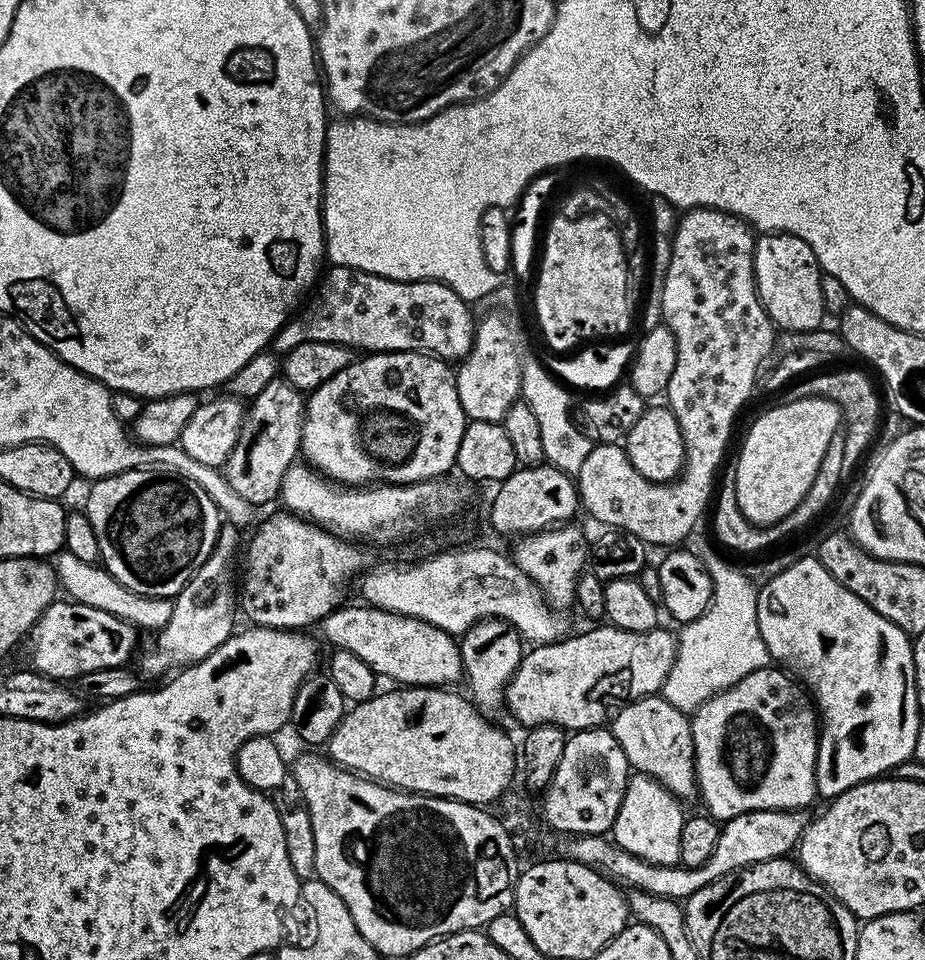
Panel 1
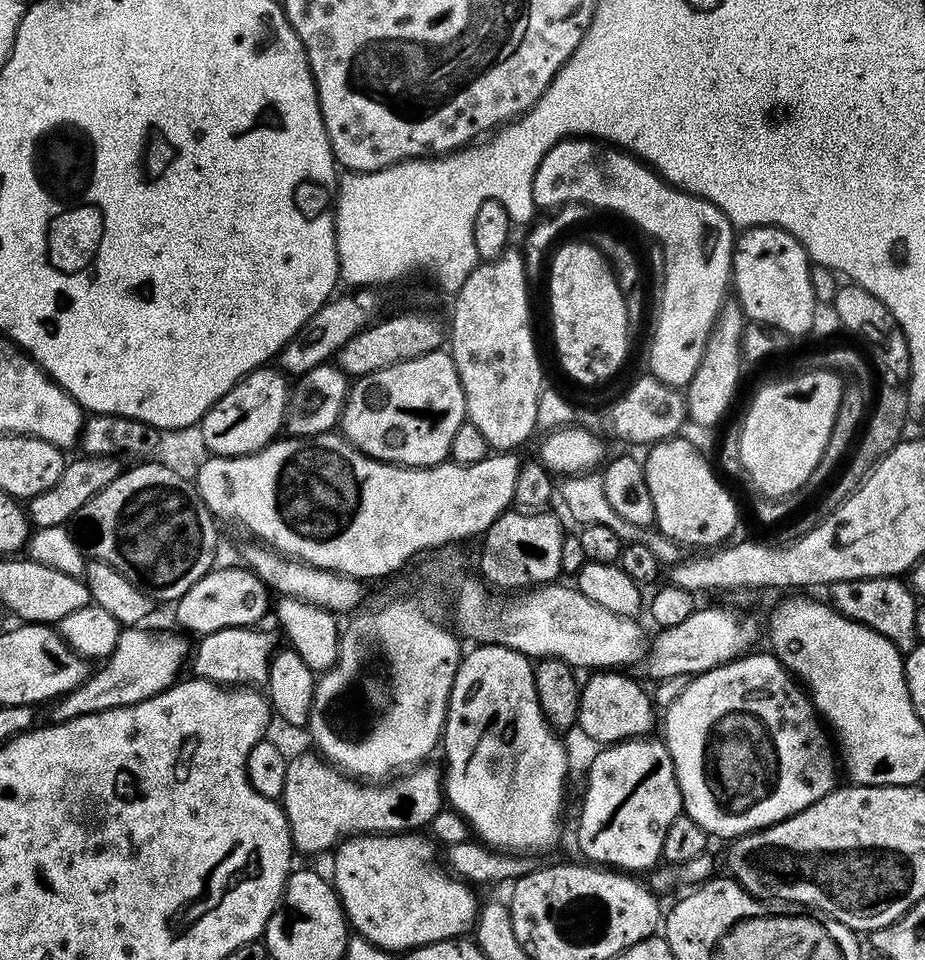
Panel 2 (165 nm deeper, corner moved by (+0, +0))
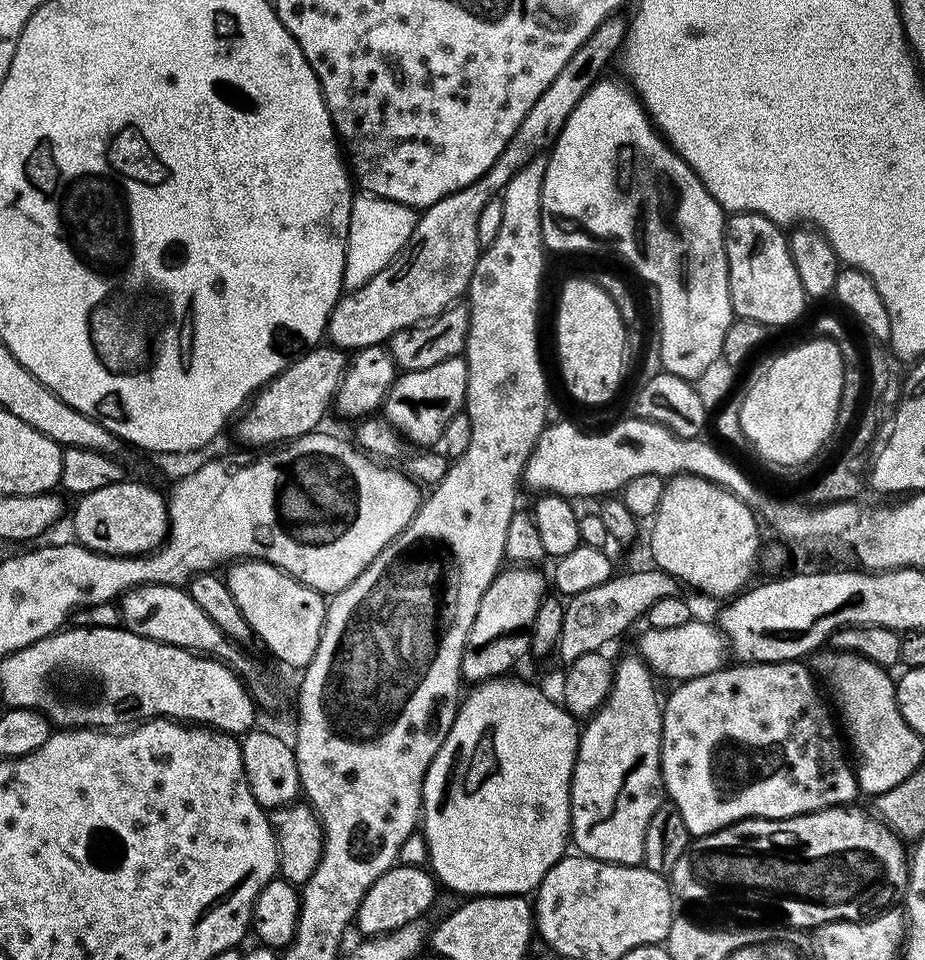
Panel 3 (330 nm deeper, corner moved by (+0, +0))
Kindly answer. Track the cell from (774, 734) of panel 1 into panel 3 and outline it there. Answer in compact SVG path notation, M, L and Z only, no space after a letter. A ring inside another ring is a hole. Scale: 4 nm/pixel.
M740 662L740 663L737 663L737 664L736 664L736 665L735 665L735 666L736 666L736 667L737 667L737 668L732 668L732 667L733 667L733 666L725 666L725 667L723 667L723 668L719 668L719 669L718 669L718 670L717 670L717 672L715 672L715 673L714 673L714 674L706 674L706 675L705 675L705 676L703 676L703 677L702 677L702 678L694 678L694 679L693 679L693 680L685 680L685 681L683 681L683 682L680 682L680 683L677 683L677 684L676 684L676 685L675 685L675 687L673 687L673 688L676 688L676 689L674 689L674 690L673 690L673 692L672 692L672 693L670 693L670 694L669 694L669 696L668 696L668 700L667 700L667 696L666 696L666 699L665 699L665 700L664 700L664 701L663 701L663 704L662 704L662 711L663 711L663 713L664 713L664 725L663 725L663 726L662 726L662 738L661 738L661 739L660 739L660 773L662 773L662 775L664 775L664 790L665 790L665 793L666 793L666 796L667 796L667 799L668 799L668 800L669 800L669 801L670 801L670 802L671 802L671 804L672 804L672 805L673 805L673 806L674 806L674 807L676 807L676 809L677 809L677 810L678 810L678 814L682 814L682 822L686 822L686 830L687 830L687 831L688 831L688 835L689 835L689 837L692 837L692 838L699 838L699 837L701 837L701 836L711 836L711 835L712 835L712 833L714 833L714 832L719 832L719 831L721 831L721 830L723 830L723 829L725 829L725 828L727 828L727 827L729 827L729 826L736 826L736 825L739 825L739 823L738 823L738 822L739 822L739 820L741 820L741 822L747 822L747 821L749 821L749 820L751 820L751 819L753 819L753 818L755 818L755 819L757 819L757 820L787 820L787 821L791 821L791 819L792 819L792 817L794 817L794 816L803 816L803 817L807 817L807 816L808 816L808 815L809 815L809 814L811 814L811 813L813 813L813 812L820 812L820 811L822 811L822 809L823 809L823 808L839 808L839 807L841 807L841 806L848 806L848 805L851 805L851 804L852 804L852 803L853 803L853 801L855 801L855 800L852 800L852 799L854 799L854 798L855 798L855 796L858 796L858 785L857 785L857 782L856 782L856 773L855 773L855 771L854 771L854 768L853 768L853 765L852 765L852 764L851 764L851 763L850 763L850 756L849 756L849 753L848 753L848 752L847 752L847 751L846 751L846 744L845 744L845 741L844 741L844 740L843 740L843 739L842 739L842 732L841 732L841 729L840 729L840 728L839 728L839 727L838 727L838 724L837 724L837 721L836 721L836 720L835 720L835 719L834 719L834 716L833 716L833 713L832 713L832 712L831 712L831 711L830 711L830 708L829 708L829 705L828 705L828 704L827 704L827 703L826 703L826 700L825 700L825 704L826 704L826 705L824 705L824 700L823 700L823 698L822 698L822 697L820 697L820 692L819 692L819 690L818 690L818 689L816 689L816 684L817 684L817 681L816 681L816 680L815 680L815 679L814 679L814 676L813 676L813 673L812 673L812 672L811 672L811 671L809 671L809 669L808 669L808 668L807 668L807 667L805 667L805 665L804 665L804 664L803 664L803 663L800 663L800 662L789 662L789 663L787 663L787 664L745 664L745 663L743 663L743 662Z

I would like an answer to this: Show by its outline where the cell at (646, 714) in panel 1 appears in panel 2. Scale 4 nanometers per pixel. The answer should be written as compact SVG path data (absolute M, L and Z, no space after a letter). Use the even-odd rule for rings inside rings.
M600 670L587 681L583 681L580 689L580 709L578 710L578 728L584 731L592 740L597 740L597 745L607 746L609 744L619 744L621 740L634 740L644 738L649 735L652 727L658 724L658 708L652 705L650 697L644 693L644 688L636 680L631 680L620 670Z

